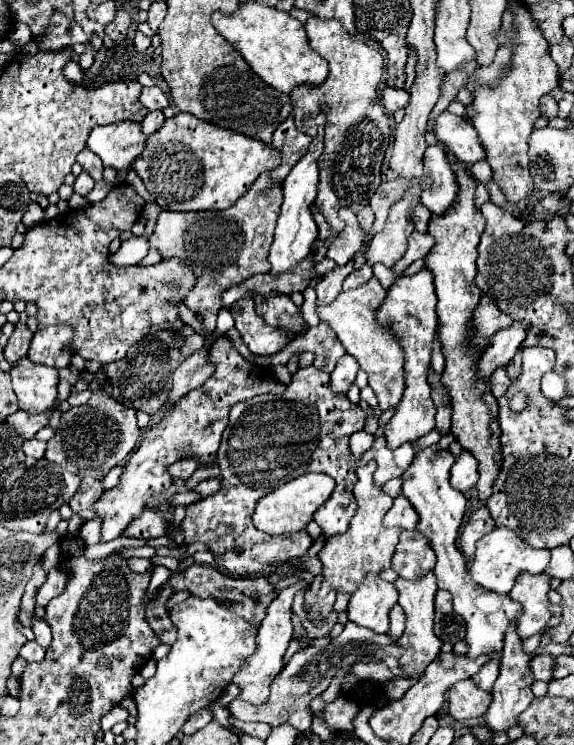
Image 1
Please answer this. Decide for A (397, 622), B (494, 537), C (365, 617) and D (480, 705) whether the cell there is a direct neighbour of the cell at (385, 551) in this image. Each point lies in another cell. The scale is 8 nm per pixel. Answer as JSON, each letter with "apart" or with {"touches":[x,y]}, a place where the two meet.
{"A":"apart","B":"apart","C":{"touches":[363,578]},"D":"apart"}

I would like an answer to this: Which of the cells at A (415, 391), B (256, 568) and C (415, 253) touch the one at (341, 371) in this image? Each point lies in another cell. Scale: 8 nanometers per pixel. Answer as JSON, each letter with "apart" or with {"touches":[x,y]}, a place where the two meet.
{"A":"apart","B":{"touches":[332,389]},"C":"apart"}

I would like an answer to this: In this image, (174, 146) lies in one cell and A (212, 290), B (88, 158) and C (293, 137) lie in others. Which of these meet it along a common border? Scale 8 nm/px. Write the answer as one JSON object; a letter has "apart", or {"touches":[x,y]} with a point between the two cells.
{"A":{"touches":[216,210]},"B":"apart","C":{"touches":[279,153]}}

